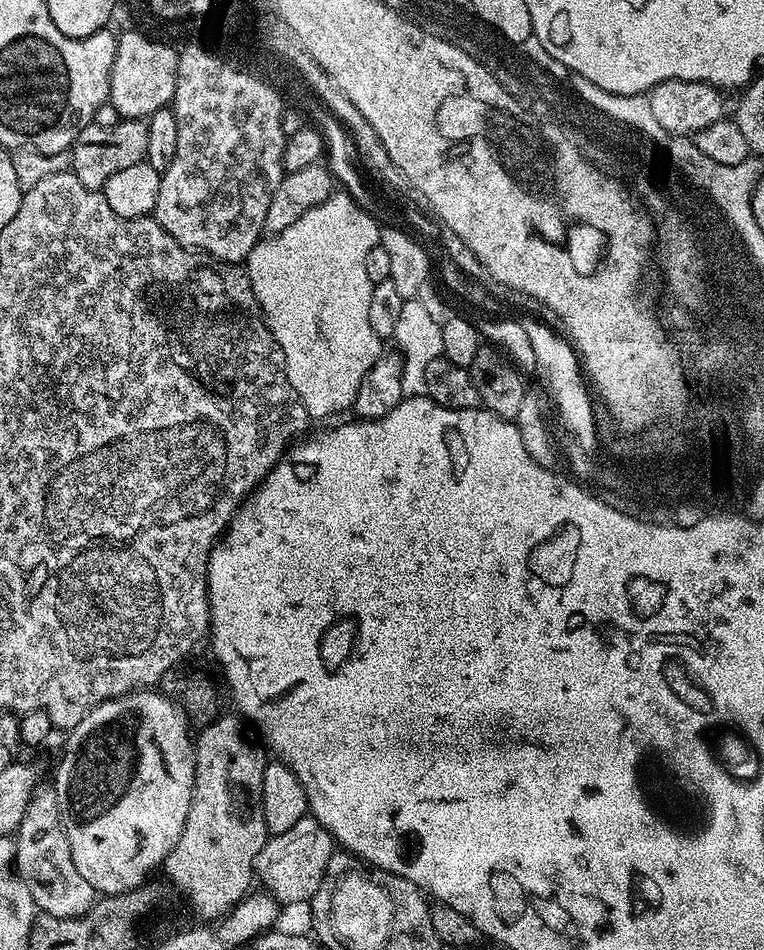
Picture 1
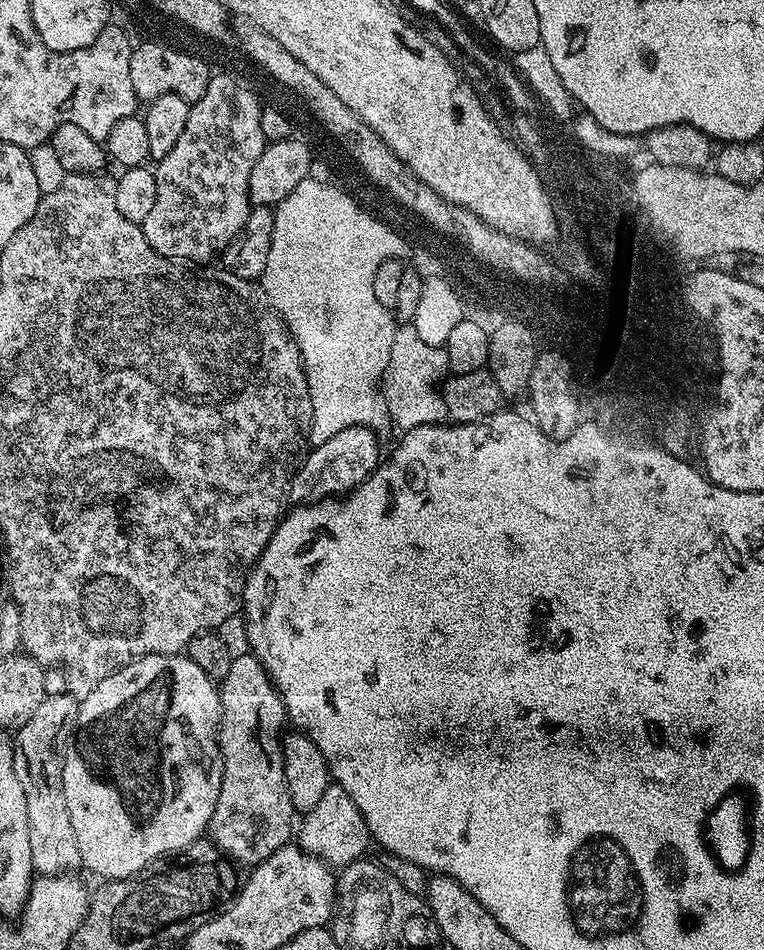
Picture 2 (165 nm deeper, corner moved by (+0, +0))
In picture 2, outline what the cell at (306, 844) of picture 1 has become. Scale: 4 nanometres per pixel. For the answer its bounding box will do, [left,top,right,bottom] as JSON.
[298,782,370,870]

